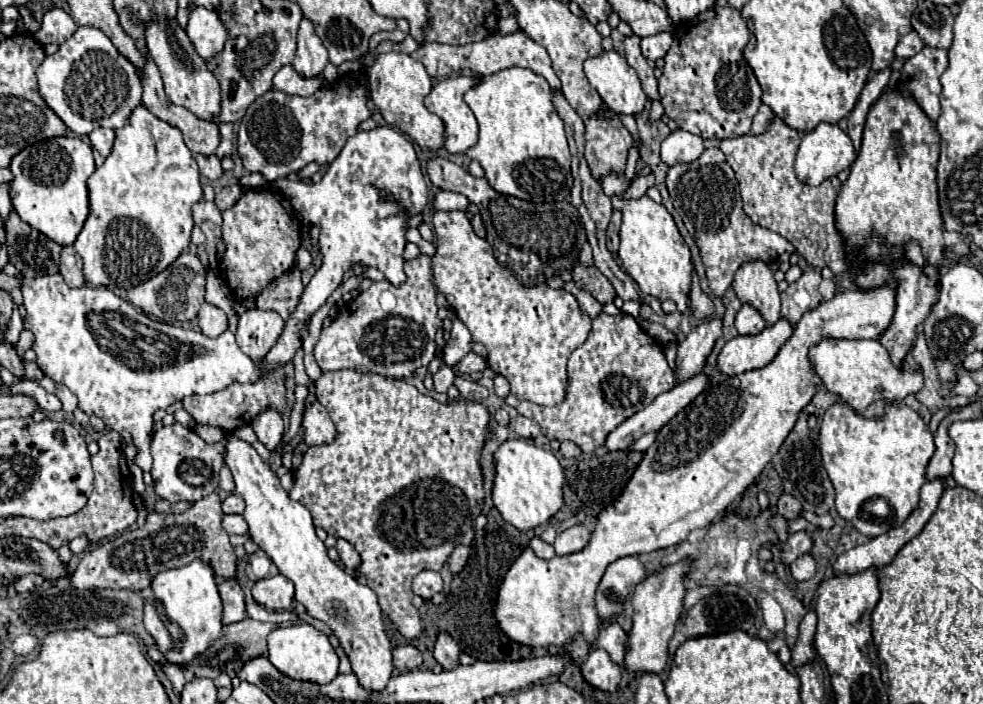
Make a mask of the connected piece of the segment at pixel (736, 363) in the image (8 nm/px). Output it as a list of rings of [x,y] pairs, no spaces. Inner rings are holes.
[[[779,319],[775,325],[765,327],[757,335],[739,335],[723,347],[719,355],[719,369],[733,377],[751,369],[761,369],[773,361],[779,347],[793,335],[793,325]]]

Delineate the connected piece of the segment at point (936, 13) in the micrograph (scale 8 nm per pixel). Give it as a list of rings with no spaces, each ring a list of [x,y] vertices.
[[[921,1],[913,13],[913,29],[919,33],[927,47],[949,49],[953,41],[953,15],[943,5]]]

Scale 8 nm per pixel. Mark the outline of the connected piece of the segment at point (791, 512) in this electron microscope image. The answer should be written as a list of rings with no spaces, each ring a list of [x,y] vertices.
[[[783,493],[777,501],[777,511],[785,517],[785,519],[797,519],[799,517],[799,511],[801,511],[801,503],[793,497],[793,495],[787,495]]]

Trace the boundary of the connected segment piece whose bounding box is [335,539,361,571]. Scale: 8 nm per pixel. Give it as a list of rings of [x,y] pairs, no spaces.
[[[337,539],[337,551],[339,551],[339,557],[341,557],[341,561],[345,563],[345,567],[349,569],[349,571],[355,571],[357,567],[359,567],[359,563],[361,563],[361,557],[359,557],[359,553],[355,551],[355,547],[349,543],[349,541],[345,541],[345,539]]]

